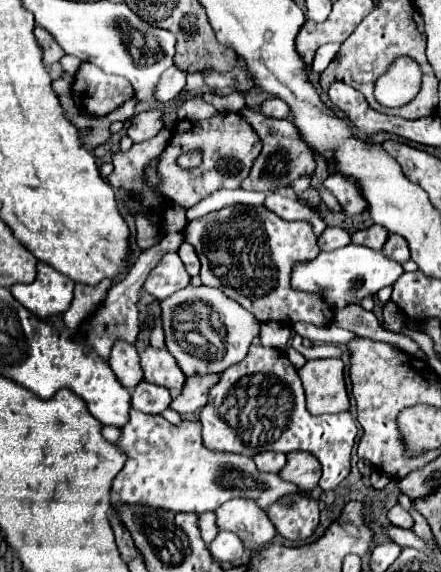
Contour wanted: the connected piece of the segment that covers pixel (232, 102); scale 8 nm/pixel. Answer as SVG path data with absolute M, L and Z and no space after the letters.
M210 92L203 94L203 100L212 104L218 112L240 112L245 106L245 100L242 93L233 92L227 96L219 97Z

